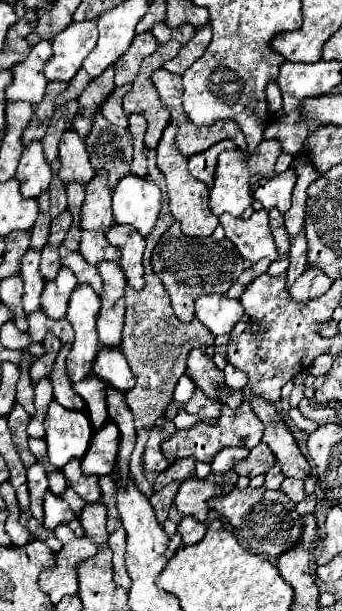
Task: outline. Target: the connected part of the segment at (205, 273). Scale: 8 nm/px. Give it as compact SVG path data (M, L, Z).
M165 233L153 251L153 261L151 261L153 271L159 275L165 289L169 291L175 315L183 323L189 323L195 317L193 303L197 297L229 291L229 287L243 273L243 257L237 253L237 249L231 245L229 239L217 241L213 237L199 239L187 235L169 237L169 239L167 237L169 235Z

